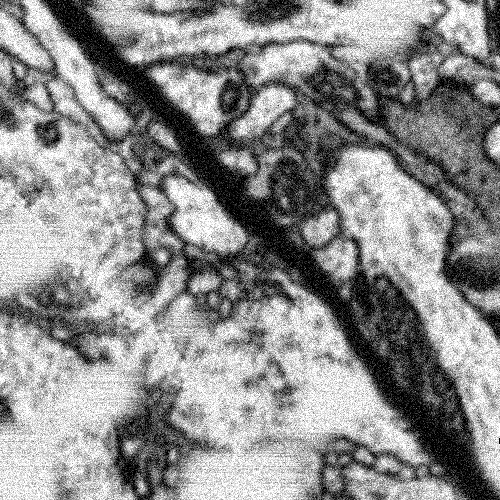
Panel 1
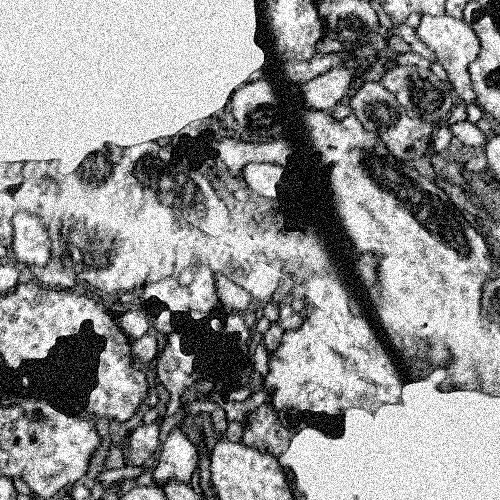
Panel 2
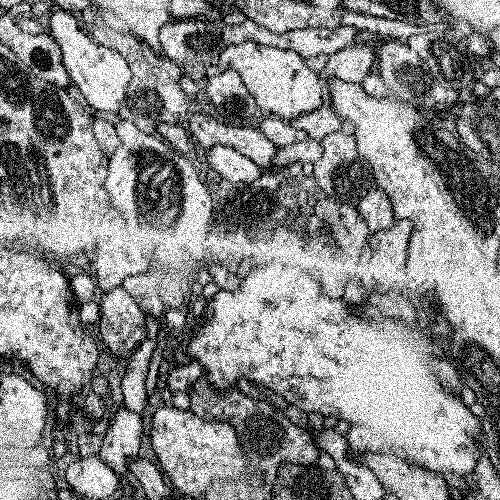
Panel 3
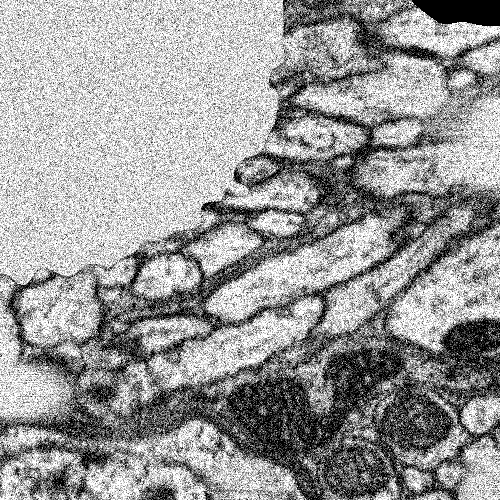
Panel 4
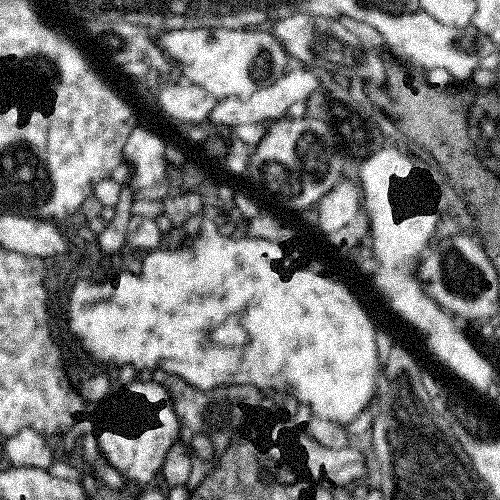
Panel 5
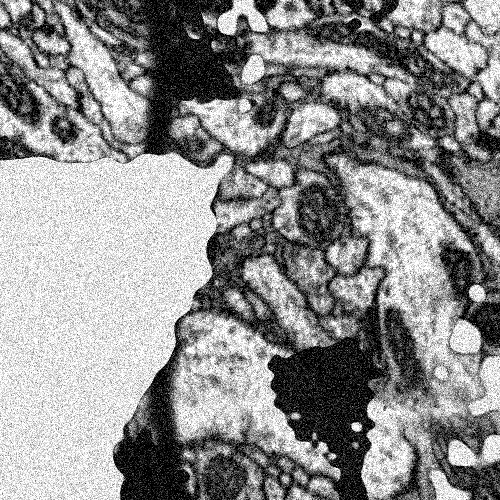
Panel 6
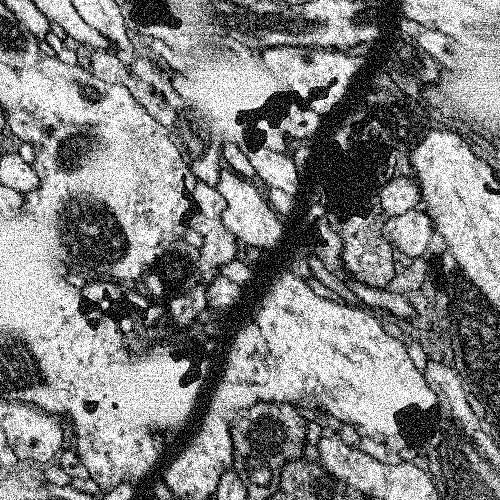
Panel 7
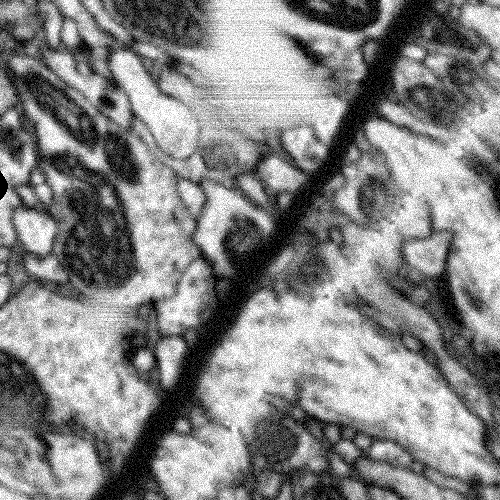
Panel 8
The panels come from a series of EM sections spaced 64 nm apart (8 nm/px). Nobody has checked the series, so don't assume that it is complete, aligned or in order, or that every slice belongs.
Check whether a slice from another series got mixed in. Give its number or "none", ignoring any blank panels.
4

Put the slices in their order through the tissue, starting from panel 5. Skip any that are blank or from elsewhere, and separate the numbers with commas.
5, 7, 1, 6, 8, 3, 2

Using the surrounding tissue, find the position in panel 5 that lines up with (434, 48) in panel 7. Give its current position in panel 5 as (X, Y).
(394, 61)

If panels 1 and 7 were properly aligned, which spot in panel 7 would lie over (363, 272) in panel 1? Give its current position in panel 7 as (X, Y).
(437, 256)

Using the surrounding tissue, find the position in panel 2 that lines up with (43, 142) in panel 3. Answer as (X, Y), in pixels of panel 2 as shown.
(83, 176)

